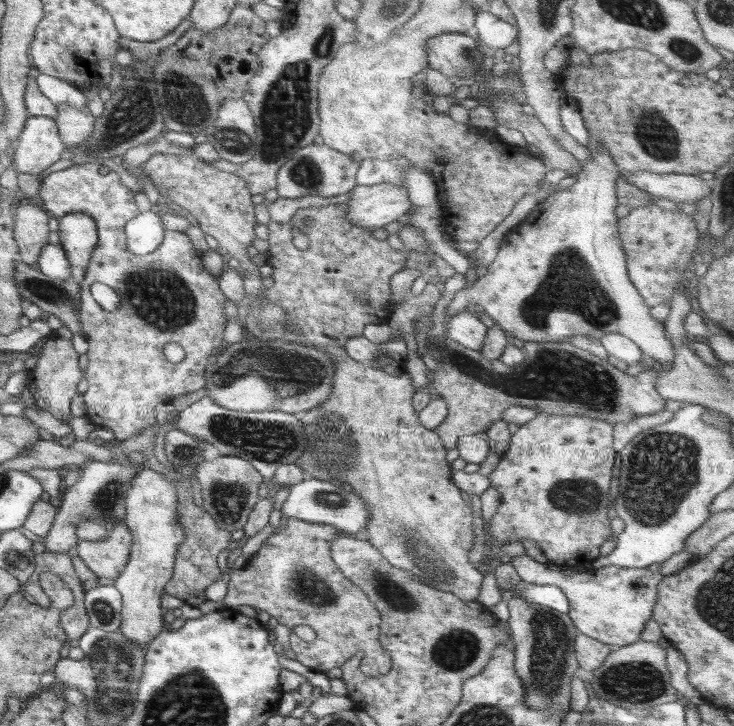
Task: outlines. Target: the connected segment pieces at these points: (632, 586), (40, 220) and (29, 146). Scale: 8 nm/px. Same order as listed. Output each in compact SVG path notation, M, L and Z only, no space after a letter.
M514 556L511 565L520 581L534 585L554 585L567 596L570 604L569 618L580 634L589 636L603 642L606 645L624 646L640 640L639 636L644 630L646 622L651 620L653 607L656 607L658 584L662 581L663 575L659 572L650 572L648 569L620 568L620 566L603 566L600 569L588 567L586 572L575 573L566 576L563 572L549 570L544 564L536 562L531 557Z
M19 203L14 234L24 263L33 265L39 261L43 248L48 244L50 216L41 205Z
M31 117L18 136L14 162L18 171L38 176L58 162L65 149L52 118Z

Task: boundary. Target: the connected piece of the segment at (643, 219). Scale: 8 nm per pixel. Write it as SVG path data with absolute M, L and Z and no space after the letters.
M657 205L642 206L619 218L617 227L630 280L644 302L652 308L669 304L673 292L679 287L684 289L686 262L693 258L702 241L693 216L681 211L661 210Z

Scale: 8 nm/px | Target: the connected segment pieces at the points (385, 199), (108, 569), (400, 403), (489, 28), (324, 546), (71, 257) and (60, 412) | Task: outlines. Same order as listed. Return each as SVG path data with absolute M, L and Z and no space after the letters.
M388 182L370 186L360 186L357 184L351 190L351 197L352 198L346 202L346 205L348 205L346 219L354 226L372 231L385 225L389 227L395 226L398 218L412 208L406 187L404 187L404 185L396 186Z
M125 521L114 523L109 535L98 542L79 539L78 556L99 578L114 579L120 576L130 552L131 530Z
M331 352L328 358L335 366L329 398L314 409L293 414L305 424L310 440L295 463L314 479L348 482L346 484L360 495L371 512L363 536L394 568L412 574L430 588L454 594L466 602L476 601L484 571L476 569L468 558L476 538L471 525L471 505L464 492L451 481L453 469L446 461L448 449L437 432L422 426L412 407L416 389L410 374L404 371L400 376L392 376L382 368L366 367L347 354L340 356Z
M480 11L476 13L475 26L479 32L479 40L489 51L510 46L519 36L519 29L504 20L500 20L490 12Z
M288 518L286 526L270 535L243 569L231 570L228 592L222 602L224 608L250 606L267 612L291 630L296 626L314 629L317 635L310 642L293 632L290 636L295 659L314 672L326 673L332 668L340 668L362 652L364 656L359 669L366 676L378 678L392 666L390 655L379 643L381 615L366 593L348 581L332 560L330 546L338 533L342 532L331 524Z
M84 212L66 214L59 218L61 247L71 266L71 280L82 282L93 250L98 244L98 230L92 216Z
M48 339L38 355L36 368L30 370L27 388L35 398L37 408L50 412L62 422L70 418L70 402L78 394L78 382L83 378L78 359L79 354L74 350L70 339Z

